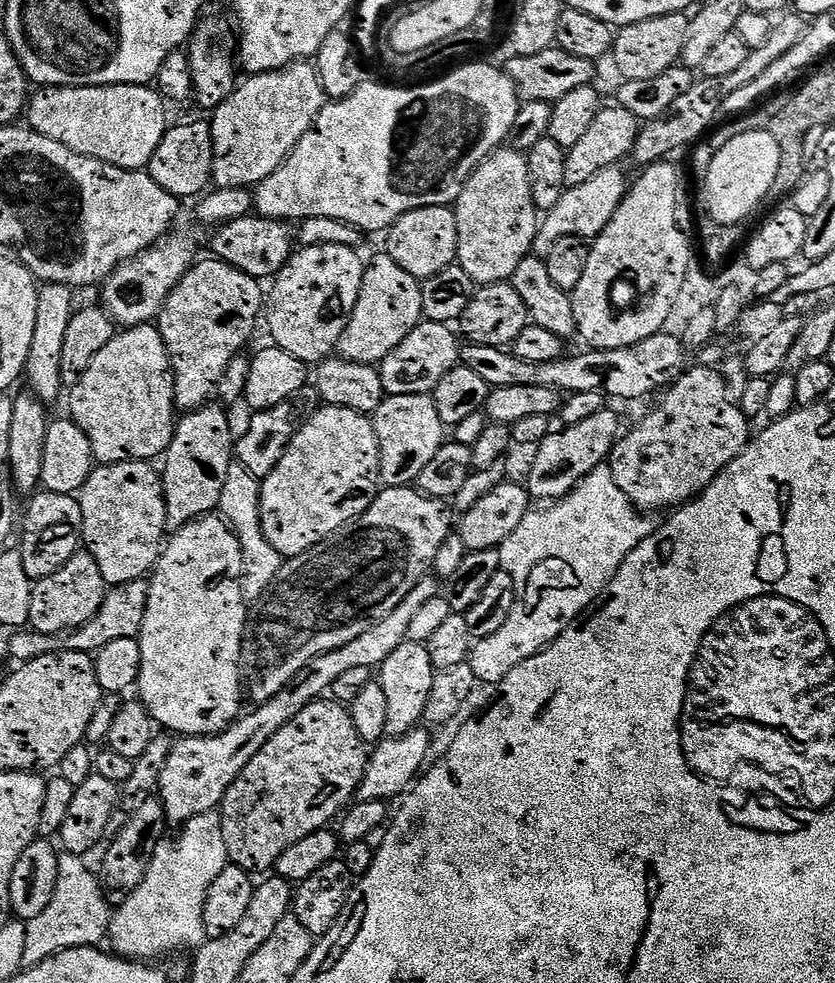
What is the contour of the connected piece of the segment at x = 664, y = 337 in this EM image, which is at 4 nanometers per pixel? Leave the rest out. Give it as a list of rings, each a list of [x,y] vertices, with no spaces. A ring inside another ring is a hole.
[[[660,331],[642,342],[628,347],[587,349],[576,356],[563,356],[554,362],[530,363],[517,358],[507,349],[465,343],[460,349],[463,367],[482,374],[489,387],[502,385],[536,385],[554,388],[571,394],[582,390],[601,391],[605,388],[649,388],[652,393],[664,383],[666,376],[678,369],[686,355],[683,339],[679,335]]]

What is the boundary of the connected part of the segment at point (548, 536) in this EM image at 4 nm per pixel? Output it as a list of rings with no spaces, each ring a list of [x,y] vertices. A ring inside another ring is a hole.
[[[607,463],[590,470],[577,482],[572,492],[560,500],[529,510],[526,518],[522,518],[522,523],[515,528],[514,534],[510,534],[510,538],[506,538],[506,542],[499,547],[501,569],[514,578],[516,597],[510,618],[502,622],[500,629],[494,630],[494,634],[489,636],[479,637],[472,645],[470,663],[477,681],[481,685],[499,686],[506,674],[514,670],[514,666],[526,662],[526,658],[543,652],[548,645],[553,644],[562,630],[583,616],[584,611],[597,600],[625,558],[656,531],[656,518],[634,507],[630,498],[618,490],[618,482],[614,482],[614,474]]]

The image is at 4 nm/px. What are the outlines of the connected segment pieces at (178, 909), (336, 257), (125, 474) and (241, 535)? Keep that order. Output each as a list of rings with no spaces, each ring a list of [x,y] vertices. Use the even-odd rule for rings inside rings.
[[[213,810],[206,814],[198,814],[194,818],[184,821],[181,834],[177,840],[165,838],[157,844],[150,866],[146,870],[146,878],[111,913],[108,922],[107,939],[112,940],[111,951],[115,955],[125,957],[129,960],[141,962],[152,962],[155,956],[164,956],[175,948],[182,948],[186,944],[196,946],[205,939],[206,929],[204,927],[204,907],[206,906],[206,894],[210,894],[210,886],[214,886],[214,878],[222,874],[222,870],[228,867],[228,851],[226,842],[222,838],[222,822],[219,811]]]
[[[315,244],[293,251],[291,258],[274,277],[276,292],[269,291],[266,296],[266,320],[268,316],[268,328],[272,331],[271,343],[275,347],[286,350],[286,354],[294,354],[294,358],[304,361],[309,366],[327,360],[337,351],[342,330],[346,330],[346,322],[362,290],[366,264],[365,261],[360,261],[360,254],[355,248],[334,244]]]
[[[123,460],[117,464],[100,464],[93,467],[90,478],[78,493],[84,534],[83,547],[98,562],[105,584],[115,586],[131,580],[143,580],[155,569],[162,551],[168,528],[168,515],[164,501],[164,482],[159,471],[152,469],[147,460]]]
[[[234,462],[230,466],[230,471],[226,474],[226,486],[222,486],[222,498],[220,499],[219,515],[227,520],[232,527],[233,534],[238,538],[242,558],[244,559],[244,598],[245,601],[255,602],[259,600],[270,582],[278,574],[278,570],[284,565],[285,557],[281,556],[270,542],[266,542],[266,534],[262,534],[262,518],[260,517],[260,485],[261,481],[246,470],[239,462]]]

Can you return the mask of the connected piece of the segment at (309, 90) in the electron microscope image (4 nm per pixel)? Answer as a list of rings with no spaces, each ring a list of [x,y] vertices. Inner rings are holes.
[[[312,62],[287,64],[276,72],[257,72],[241,79],[236,89],[211,113],[213,162],[211,183],[216,188],[247,188],[260,184],[282,166],[302,137],[312,128],[324,108],[326,97],[320,74]]]

